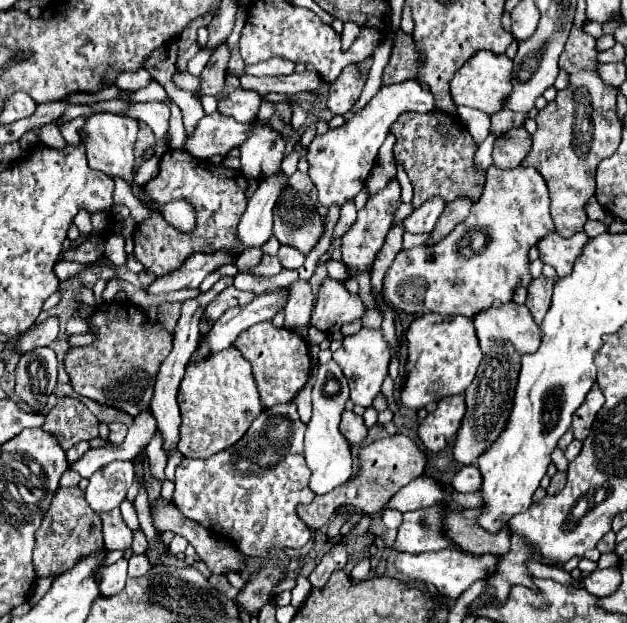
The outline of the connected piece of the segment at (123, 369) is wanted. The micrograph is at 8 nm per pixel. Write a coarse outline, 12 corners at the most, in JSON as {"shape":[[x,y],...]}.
{"shape":[[130,300],[96,306],[64,354],[74,392],[136,416],[172,334]]}

